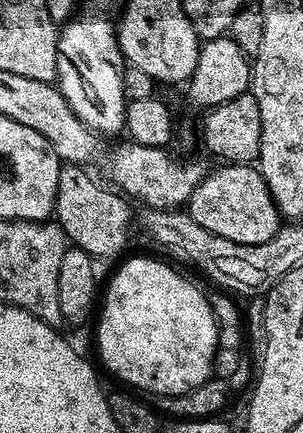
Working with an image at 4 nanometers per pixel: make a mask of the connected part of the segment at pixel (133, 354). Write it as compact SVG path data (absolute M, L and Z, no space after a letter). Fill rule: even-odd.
M135 256L132 260L126 260L124 259L124 264L116 270L111 285L108 288L106 285L105 295L101 300L101 311L98 313L99 356L103 359L104 366L117 379L132 384L127 386L132 389L140 388L135 389L140 393L155 393L162 398L176 398L187 392L202 389L202 384L207 379L212 379L215 351L219 348L219 331L213 318L208 293L203 293L193 281L186 280L178 272L180 269L170 263L162 264L151 256Z

